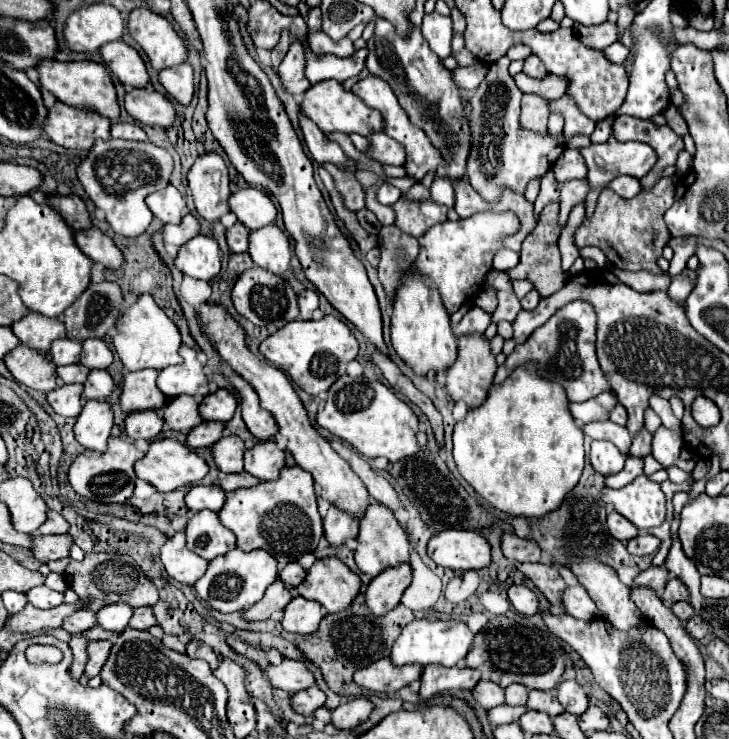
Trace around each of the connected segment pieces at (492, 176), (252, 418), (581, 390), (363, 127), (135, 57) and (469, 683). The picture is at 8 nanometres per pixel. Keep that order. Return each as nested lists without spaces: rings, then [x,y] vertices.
[[[504,56],[490,66],[486,78],[470,98],[472,110],[468,114],[470,156],[466,164],[466,180],[486,202],[492,204],[500,200],[504,188],[516,194],[524,194],[528,182],[538,174],[544,174],[550,168],[552,158],[556,160],[564,152],[562,136],[558,138],[540,136],[520,128],[518,116],[520,116],[522,90],[508,74],[508,64],[510,60]]]
[[[228,370],[228,374],[224,374],[228,384],[236,390],[238,398],[240,398],[240,406],[242,406],[242,418],[248,426],[248,430],[258,438],[258,440],[270,440],[276,434],[276,420],[272,418],[270,412],[266,412],[260,402],[258,402],[258,394],[256,390],[242,378],[238,376],[234,370]]]
[[[576,300],[572,304],[566,304],[560,312],[556,312],[544,326],[540,326],[526,344],[520,344],[514,348],[514,352],[508,356],[508,362],[504,362],[496,376],[494,384],[500,386],[502,380],[506,380],[518,366],[524,366],[528,362],[534,362],[538,366],[538,376],[546,380],[560,380],[560,386],[566,390],[566,396],[570,402],[584,402],[588,398],[598,396],[600,392],[612,392],[610,384],[604,380],[604,374],[600,370],[600,364],[596,360],[596,314],[594,308],[588,302]]]
[[[324,80],[314,86],[310,86],[304,96],[300,98],[300,112],[310,118],[324,134],[328,132],[344,132],[344,134],[362,134],[368,136],[368,132],[378,132],[382,130],[382,120],[380,112],[368,108],[358,96],[352,92],[342,90],[342,84],[336,80]]]
[[[108,42],[100,48],[100,56],[108,70],[128,88],[144,88],[148,72],[140,54],[124,42]]]
[[[424,668],[420,678],[420,698],[428,700],[436,694],[444,692],[458,692],[458,690],[472,690],[480,680],[480,672],[470,668]]]

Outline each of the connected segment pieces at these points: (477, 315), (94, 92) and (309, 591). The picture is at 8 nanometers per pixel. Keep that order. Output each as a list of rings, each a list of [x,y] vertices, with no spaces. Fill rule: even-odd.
[[[470,308],[466,316],[460,320],[458,326],[454,326],[454,334],[460,336],[470,336],[470,334],[484,334],[484,330],[490,324],[490,316],[480,310],[480,308]]]
[[[44,58],[44,60],[38,62],[36,70],[40,74],[42,88],[52,92],[56,96],[56,100],[60,100],[64,104],[70,104],[70,106],[94,108],[96,112],[100,112],[100,116],[106,116],[110,120],[118,120],[120,110],[118,110],[118,102],[116,102],[114,84],[112,84],[112,78],[110,78],[108,70],[102,64],[90,62],[90,60],[58,62],[58,60]]]
[[[322,558],[312,564],[304,582],[296,588],[300,596],[318,602],[326,612],[340,612],[360,592],[360,578],[338,558]]]

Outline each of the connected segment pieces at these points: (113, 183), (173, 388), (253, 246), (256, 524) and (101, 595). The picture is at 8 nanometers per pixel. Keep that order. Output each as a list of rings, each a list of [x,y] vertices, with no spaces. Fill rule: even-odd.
[[[96,140],[88,156],[78,164],[76,176],[84,186],[86,194],[96,208],[104,210],[108,226],[122,236],[140,236],[146,232],[152,212],[144,198],[150,192],[168,186],[172,172],[172,156],[152,142],[132,142],[132,140]]]
[[[182,344],[180,356],[184,358],[180,366],[168,366],[160,370],[158,374],[160,392],[164,392],[164,396],[168,398],[176,398],[182,394],[204,398],[210,390],[208,390],[208,380],[202,372],[202,364],[196,358],[196,352]]]
[[[276,224],[252,230],[248,252],[256,266],[272,274],[282,274],[290,266],[290,242],[288,236]]]
[[[284,466],[278,480],[260,482],[252,488],[238,488],[230,492],[226,504],[218,512],[218,518],[236,534],[236,546],[240,550],[248,552],[262,548],[278,560],[280,568],[296,562],[306,552],[314,552],[322,538],[322,518],[316,508],[314,480],[298,466]]]
[[[86,554],[82,562],[70,560],[64,572],[64,580],[68,588],[72,588],[78,594],[80,600],[88,602],[86,608],[92,612],[98,612],[102,606],[114,602],[124,602],[132,608],[154,606],[158,602],[156,586],[144,576],[140,566],[130,556],[118,556],[118,560],[114,560],[108,554]]]

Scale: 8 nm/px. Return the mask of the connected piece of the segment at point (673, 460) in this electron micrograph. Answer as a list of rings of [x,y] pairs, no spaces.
[[[658,428],[654,438],[652,438],[652,456],[664,464],[664,468],[678,466],[687,473],[692,473],[696,462],[693,459],[683,460],[680,458],[680,442],[682,442],[682,432]]]

